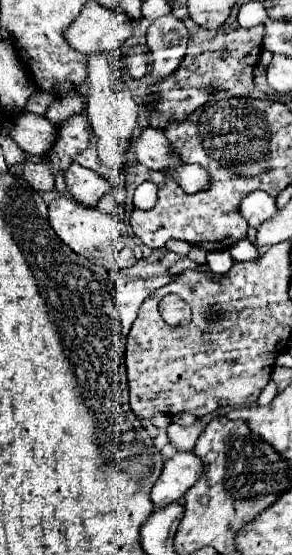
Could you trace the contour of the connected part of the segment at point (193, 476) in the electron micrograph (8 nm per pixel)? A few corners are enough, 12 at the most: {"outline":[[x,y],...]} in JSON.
{"outline":[[194,453],[166,461],[150,499],[156,509],[178,501],[202,475]]}

